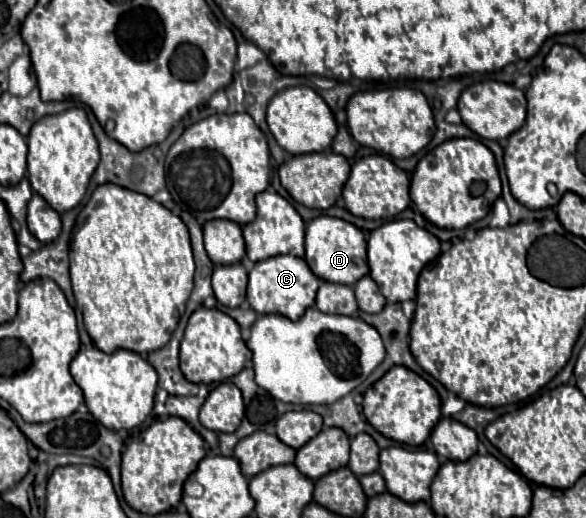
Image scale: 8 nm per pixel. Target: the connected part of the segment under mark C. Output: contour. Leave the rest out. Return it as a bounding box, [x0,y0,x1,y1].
[247,255,321,321]

